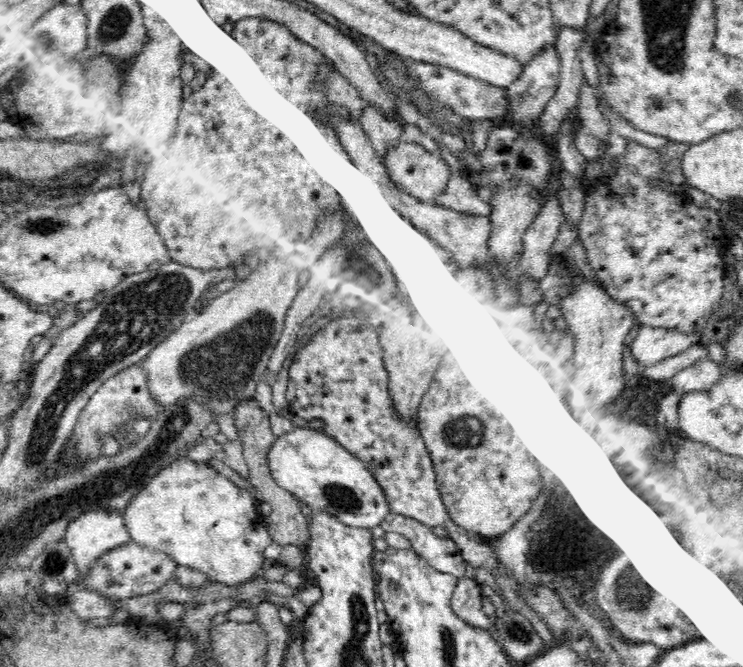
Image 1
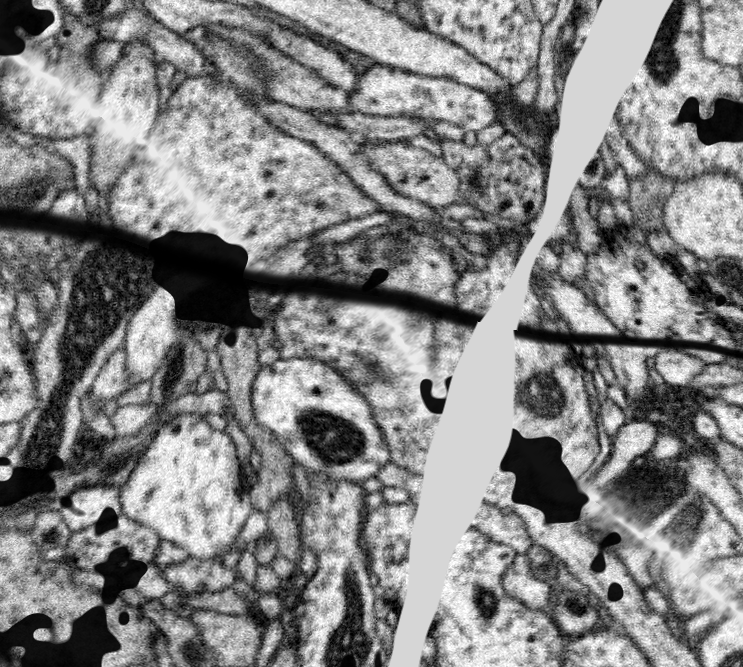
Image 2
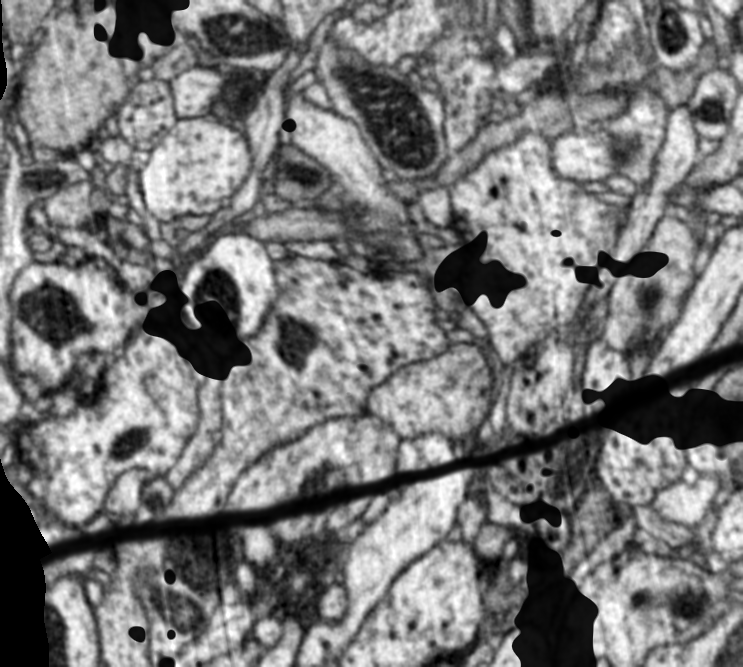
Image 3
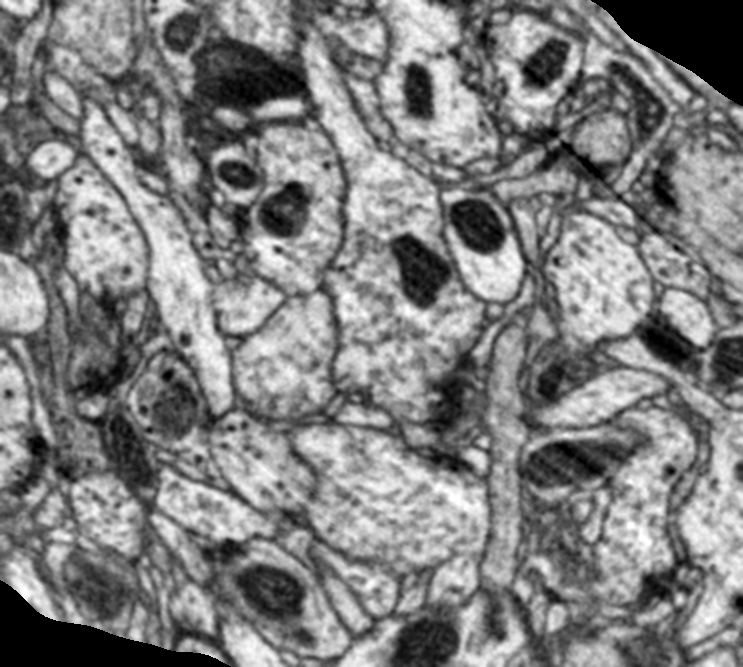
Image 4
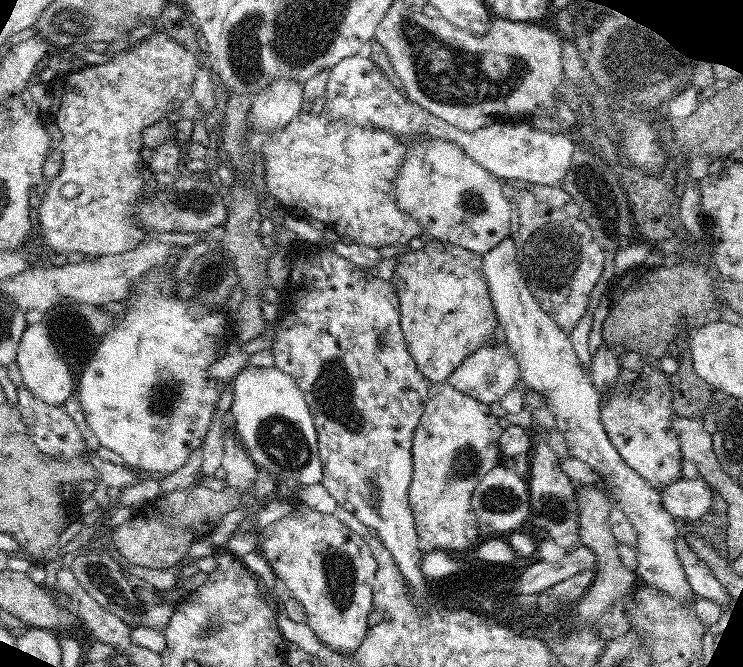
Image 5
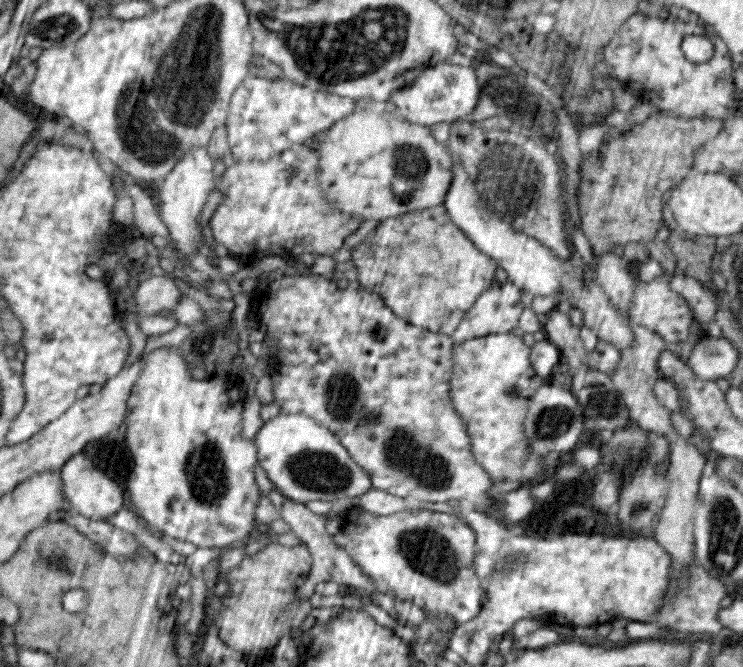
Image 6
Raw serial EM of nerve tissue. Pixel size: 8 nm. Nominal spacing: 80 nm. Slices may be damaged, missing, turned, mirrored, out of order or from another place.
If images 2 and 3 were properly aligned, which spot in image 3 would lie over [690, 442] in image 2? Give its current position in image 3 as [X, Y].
[253, 615]

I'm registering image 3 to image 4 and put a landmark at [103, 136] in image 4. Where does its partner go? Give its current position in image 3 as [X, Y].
[313, 658]

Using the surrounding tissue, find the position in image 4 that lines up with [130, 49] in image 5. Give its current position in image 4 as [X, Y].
[602, 622]

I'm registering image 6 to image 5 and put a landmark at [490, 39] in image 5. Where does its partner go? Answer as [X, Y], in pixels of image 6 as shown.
[356, 6]

